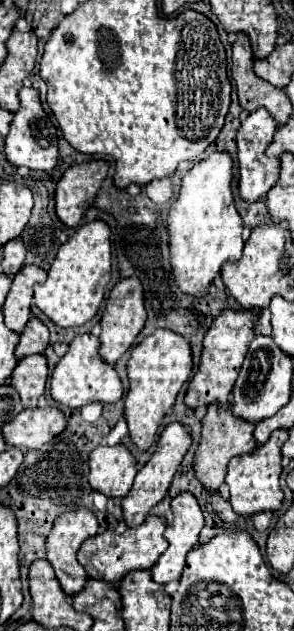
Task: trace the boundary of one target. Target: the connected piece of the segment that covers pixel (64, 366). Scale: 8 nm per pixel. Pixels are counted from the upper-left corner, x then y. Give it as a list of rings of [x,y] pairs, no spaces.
[[[91,333],[77,335],[69,343],[69,351],[61,357],[61,361],[55,365],[53,375],[51,375],[51,395],[53,395],[53,399],[61,401],[67,407],[79,409],[79,407],[83,407],[87,403],[93,403],[93,401],[115,403],[123,397],[121,377],[117,375],[117,371],[111,363],[101,359],[99,347],[101,347],[99,337],[95,337]]]

